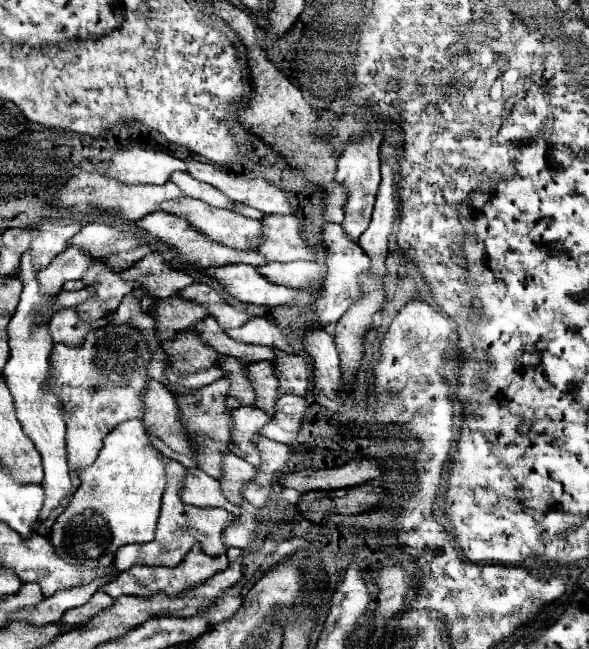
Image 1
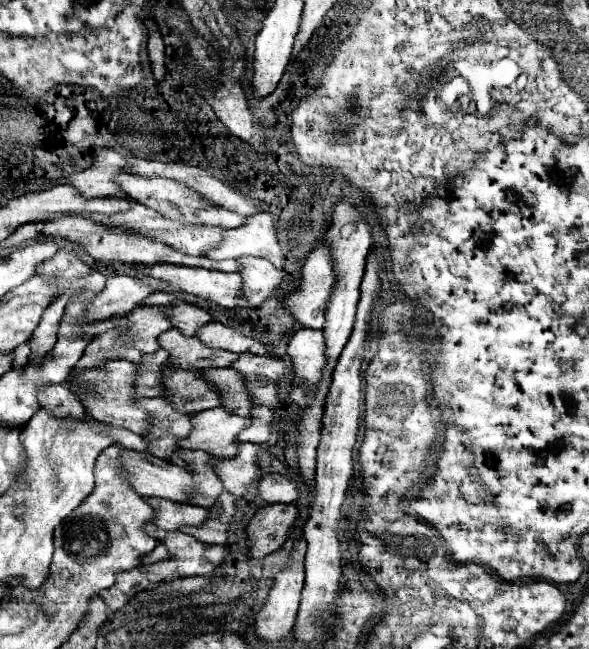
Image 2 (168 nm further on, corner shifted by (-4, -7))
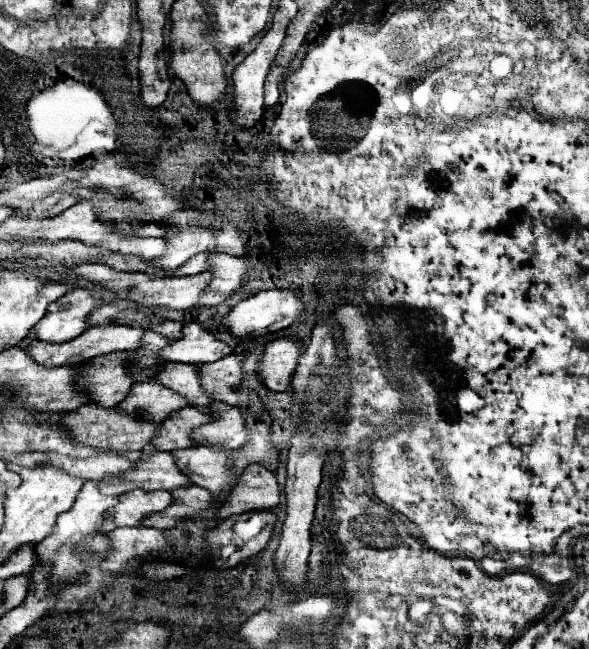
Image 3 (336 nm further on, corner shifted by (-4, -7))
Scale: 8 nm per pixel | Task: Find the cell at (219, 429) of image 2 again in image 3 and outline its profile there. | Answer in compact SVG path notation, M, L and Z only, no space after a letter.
M184 407L184 411L172 415L160 425L160 431L156 433L156 439L152 445L160 451L174 451L174 449L188 449L188 447L198 447L198 443L190 437L190 433L200 427L210 423L212 417L208 413L202 413L196 407Z

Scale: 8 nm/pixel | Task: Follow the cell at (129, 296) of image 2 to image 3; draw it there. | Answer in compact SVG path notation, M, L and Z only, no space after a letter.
M78 287L66 293L60 301L48 307L48 313L40 323L36 323L36 335L48 343L64 343L76 339L90 327L90 311L100 307L102 299L92 293L92 289Z

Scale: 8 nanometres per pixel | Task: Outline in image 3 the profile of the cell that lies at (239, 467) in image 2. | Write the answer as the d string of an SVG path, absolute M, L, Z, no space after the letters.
M190 447L174 451L176 463L180 469L198 485L214 495L224 493L230 487L232 471L230 471L230 455L228 449L214 449L214 447Z

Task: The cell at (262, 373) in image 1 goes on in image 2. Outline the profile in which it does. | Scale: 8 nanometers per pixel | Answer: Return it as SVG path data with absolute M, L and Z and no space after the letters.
M204 369L204 379L210 379L210 383L220 391L222 407L226 411L236 411L242 417L250 417L250 409L254 407L250 403L250 397L244 391L242 377L232 369Z

